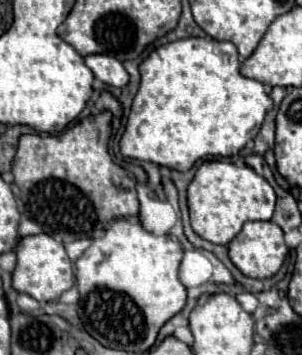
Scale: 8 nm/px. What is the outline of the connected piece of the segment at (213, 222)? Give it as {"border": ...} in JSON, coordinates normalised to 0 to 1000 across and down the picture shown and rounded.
{"border":[[[732,451],[672,456],[632,507],[619,546],[639,648],[705,687],[758,687],[825,620],[897,620],[917,563],[897,518],[838,473]]]}

